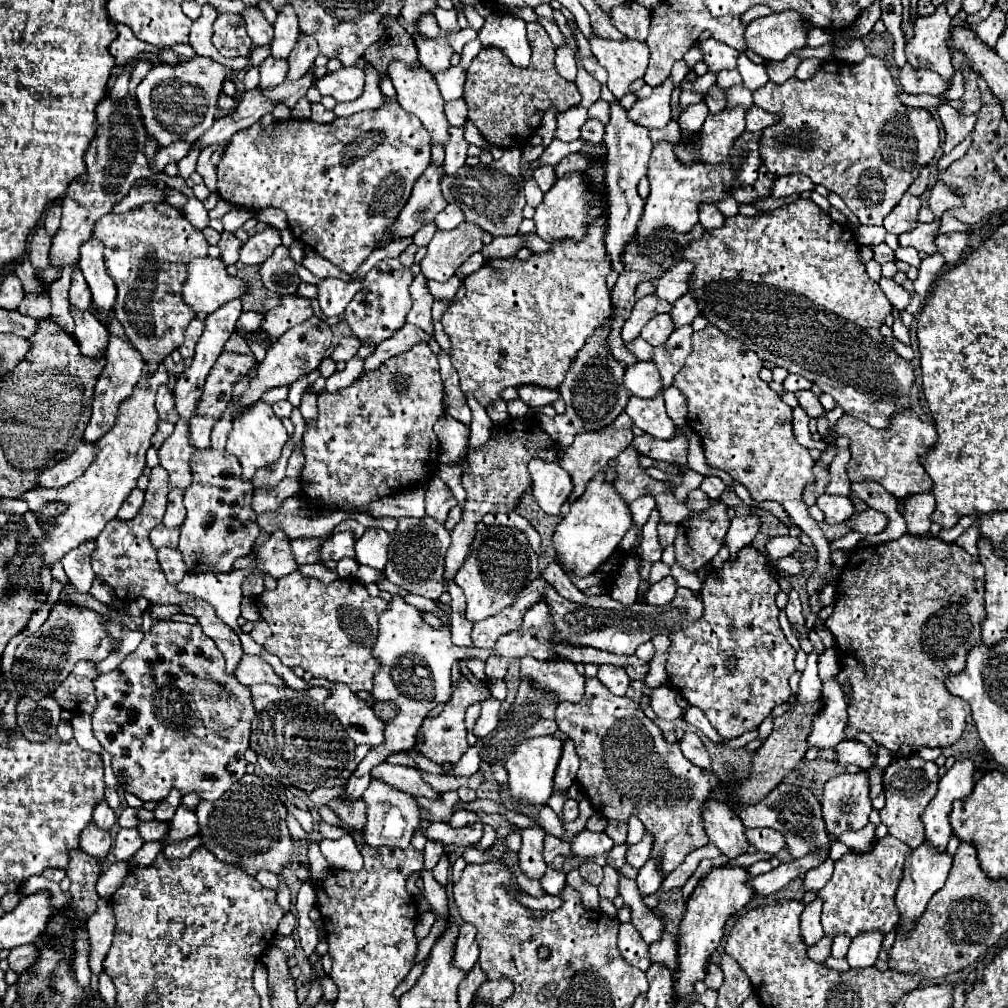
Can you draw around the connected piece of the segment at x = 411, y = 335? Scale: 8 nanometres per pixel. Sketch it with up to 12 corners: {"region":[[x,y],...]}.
{"region":[[405,323],[363,361],[363,373],[409,351],[427,335]]}

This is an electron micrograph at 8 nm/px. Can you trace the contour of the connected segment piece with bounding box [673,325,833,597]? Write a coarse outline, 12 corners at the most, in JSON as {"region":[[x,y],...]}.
{"region":[[715,325],[673,383],[707,463],[811,537],[811,597],[833,577],[801,501],[815,461],[763,361]]}

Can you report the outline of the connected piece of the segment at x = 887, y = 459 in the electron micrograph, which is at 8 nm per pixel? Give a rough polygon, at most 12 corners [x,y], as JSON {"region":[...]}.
{"region":[[907,407],[887,429],[845,413],[821,441],[849,437],[851,483],[899,501],[931,489],[919,463],[935,425]]}

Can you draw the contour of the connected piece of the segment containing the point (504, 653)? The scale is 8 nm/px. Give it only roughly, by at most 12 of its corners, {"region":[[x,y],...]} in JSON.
{"region":[[547,603],[527,609],[519,631],[501,635],[485,661],[503,679],[513,659],[551,659],[549,643],[565,643]]}

